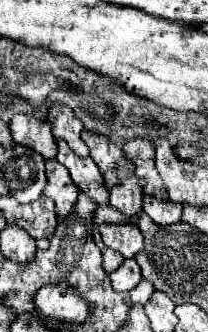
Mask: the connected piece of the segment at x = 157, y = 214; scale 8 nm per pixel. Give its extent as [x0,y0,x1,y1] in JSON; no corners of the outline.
[144,195,182,225]

